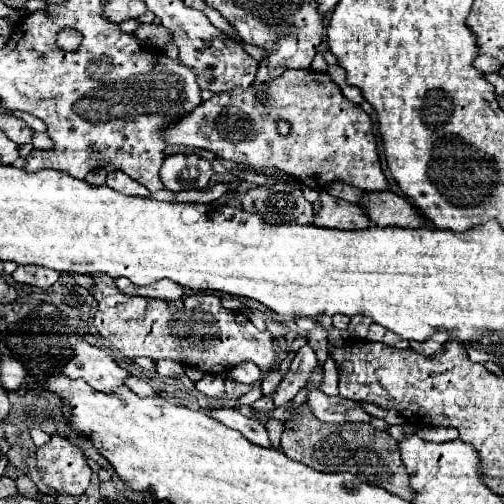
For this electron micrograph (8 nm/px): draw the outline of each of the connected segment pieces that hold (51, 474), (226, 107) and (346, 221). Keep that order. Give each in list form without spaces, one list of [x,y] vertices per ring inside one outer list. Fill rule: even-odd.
[[[53,434],[45,446],[37,448],[37,472],[45,486],[74,496],[85,493],[92,470],[76,446],[69,436]]]
[[[285,70],[281,76],[265,84],[263,96],[259,96],[259,88],[255,84],[251,84],[251,88],[235,88],[229,92],[215,94],[213,98],[197,106],[191,114],[187,114],[185,120],[177,124],[177,128],[169,128],[169,144],[205,148],[217,158],[225,158],[233,164],[243,164],[257,170],[275,168],[293,176],[303,186],[315,190],[325,190],[333,182],[343,182],[363,192],[389,190],[389,182],[381,170],[371,118],[359,104],[353,104],[341,94],[341,88],[325,72]],[[277,120],[289,122],[291,132],[287,136],[279,132]]]
[[[319,192],[321,210],[315,216],[315,226],[325,228],[337,228],[337,230],[359,230],[359,228],[371,228],[371,218],[359,208],[353,206],[341,198],[335,198],[327,192]]]

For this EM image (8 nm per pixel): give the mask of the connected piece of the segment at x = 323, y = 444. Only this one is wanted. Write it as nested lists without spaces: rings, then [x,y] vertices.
[[[305,404],[291,408],[289,414],[281,436],[281,450],[289,458],[319,472],[353,472],[367,484],[383,486],[409,502],[415,500],[415,490],[409,488],[407,468],[399,456],[399,442],[391,438],[389,432],[375,430],[371,424],[325,424],[317,420]]]

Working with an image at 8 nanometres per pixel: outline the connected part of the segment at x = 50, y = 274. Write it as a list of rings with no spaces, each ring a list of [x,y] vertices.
[[[17,266],[17,270],[11,274],[15,282],[21,284],[31,284],[39,288],[49,288],[51,284],[57,282],[59,272],[51,268],[37,268],[37,266]]]

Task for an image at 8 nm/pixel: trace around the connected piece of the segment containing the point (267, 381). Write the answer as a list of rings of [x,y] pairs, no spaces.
[[[275,370],[275,372],[269,372],[265,378],[263,378],[263,382],[261,382],[261,392],[263,392],[263,396],[271,396],[273,394],[273,390],[277,388],[281,384],[281,374]]]

